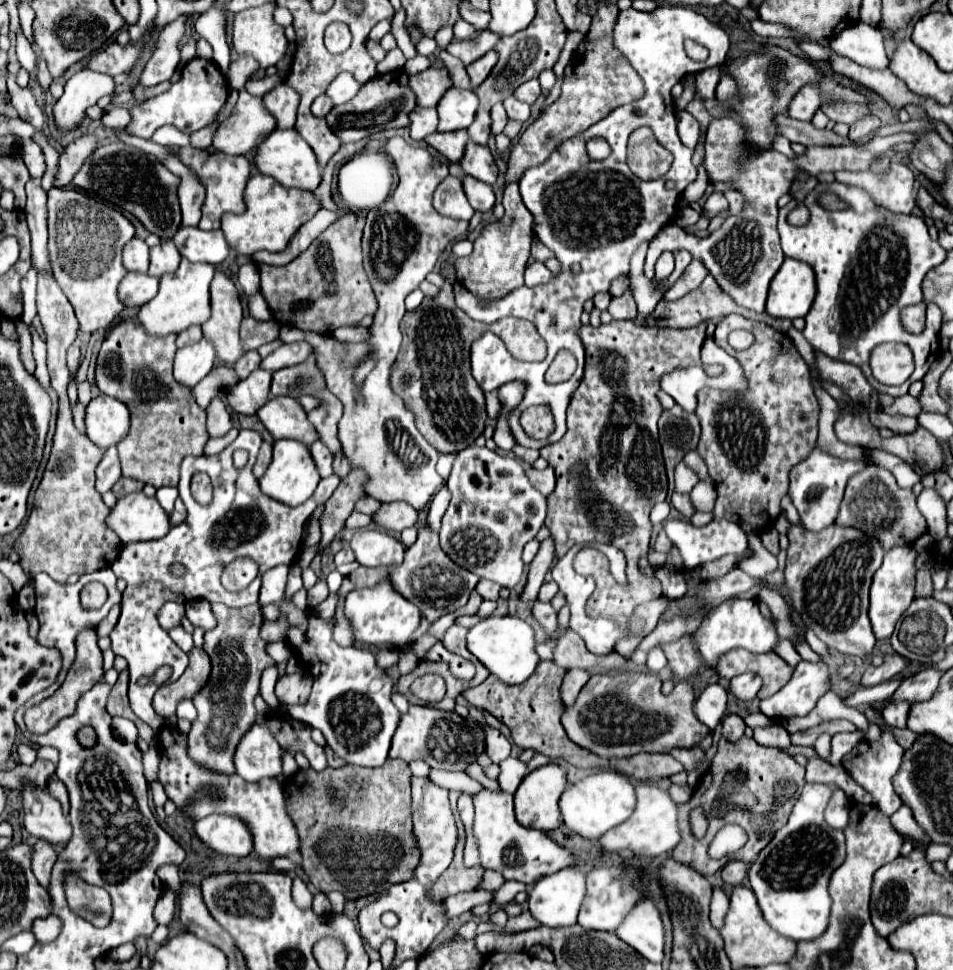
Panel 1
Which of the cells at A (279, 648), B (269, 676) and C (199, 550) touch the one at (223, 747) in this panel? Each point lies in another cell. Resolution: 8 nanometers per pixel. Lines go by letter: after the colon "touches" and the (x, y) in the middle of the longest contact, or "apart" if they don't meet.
A: touches (270, 655)
B: touches (261, 676)
C: touches (242, 606)

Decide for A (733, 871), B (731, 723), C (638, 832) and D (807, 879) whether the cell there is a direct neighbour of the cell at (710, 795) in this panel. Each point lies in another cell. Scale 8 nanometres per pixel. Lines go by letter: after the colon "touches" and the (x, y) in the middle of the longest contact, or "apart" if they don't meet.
A: touches (732, 859)
B: touches (731, 740)
C: touches (678, 830)
D: touches (781, 826)

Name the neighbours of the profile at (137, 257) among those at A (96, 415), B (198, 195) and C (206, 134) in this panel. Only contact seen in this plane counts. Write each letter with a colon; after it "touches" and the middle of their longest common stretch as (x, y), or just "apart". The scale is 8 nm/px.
A: apart
B: apart
C: apart

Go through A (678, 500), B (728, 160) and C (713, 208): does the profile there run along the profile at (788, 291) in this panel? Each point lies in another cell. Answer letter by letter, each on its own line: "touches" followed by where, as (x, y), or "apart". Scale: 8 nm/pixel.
A: apart
B: touches (769, 284)
C: apart

